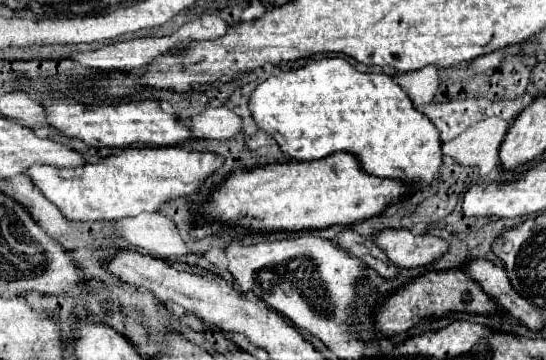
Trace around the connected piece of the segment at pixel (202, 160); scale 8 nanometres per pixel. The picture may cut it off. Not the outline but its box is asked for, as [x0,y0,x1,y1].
[27,148,223,222]

